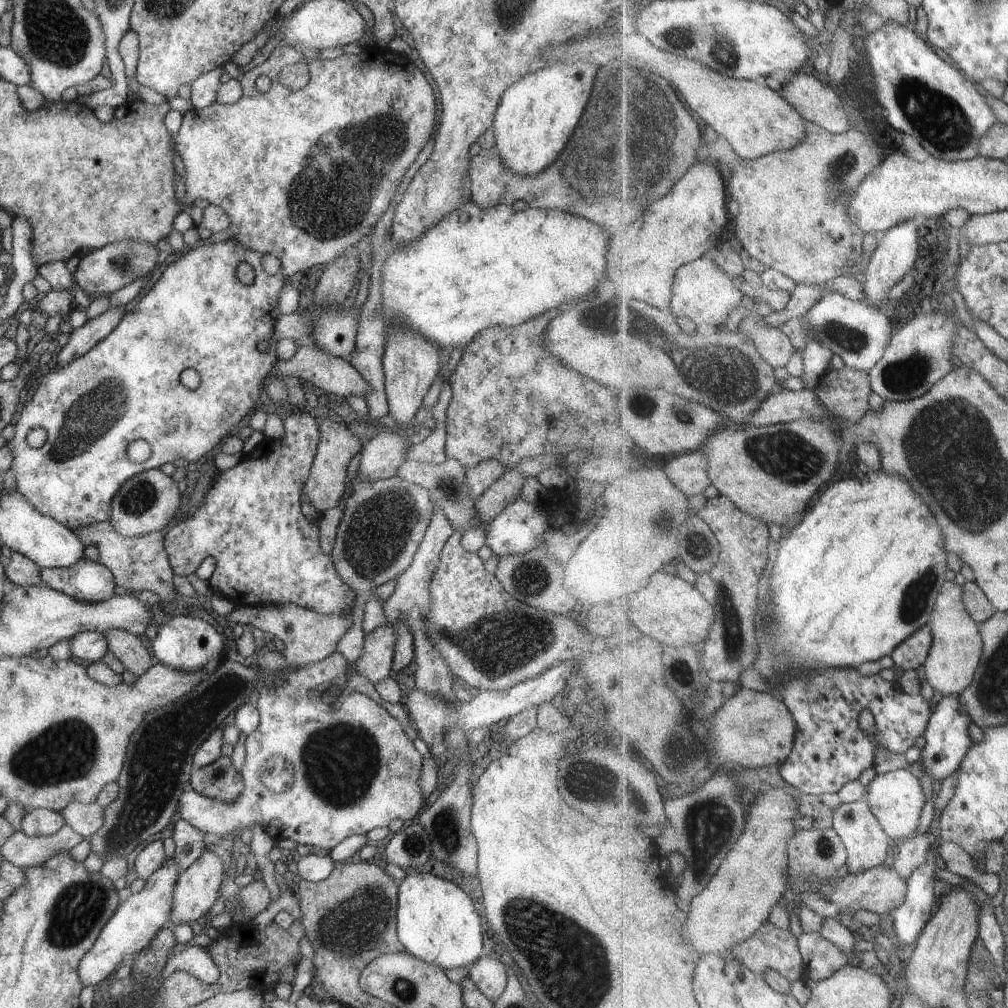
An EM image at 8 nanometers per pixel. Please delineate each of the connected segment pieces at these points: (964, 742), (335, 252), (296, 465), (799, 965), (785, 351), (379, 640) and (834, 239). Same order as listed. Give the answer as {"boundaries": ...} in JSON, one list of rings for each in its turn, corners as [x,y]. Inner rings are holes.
{"boundaries":[[[[944,696],[936,705],[936,709],[929,720],[927,731],[925,732],[926,745],[921,752],[920,765],[917,772],[928,772],[933,776],[933,780],[943,780],[951,776],[953,772],[960,770],[961,762],[965,761],[965,756],[973,746],[973,740],[969,736],[971,728],[971,718],[967,712],[963,712],[957,696]]],[[[374,42],[361,47],[361,52],[357,55],[343,53],[333,60],[307,60],[309,82],[301,90],[293,92],[283,84],[279,84],[277,74],[283,66],[299,62],[302,62],[301,52],[297,52],[291,46],[277,45],[265,62],[261,62],[259,66],[251,68],[241,76],[238,81],[241,86],[241,98],[237,102],[233,104],[214,102],[206,108],[185,112],[181,115],[181,124],[172,141],[174,151],[183,164],[181,178],[184,180],[183,200],[176,199],[176,209],[183,211],[187,206],[191,206],[196,198],[206,200],[211,206],[219,206],[229,218],[227,230],[232,233],[232,239],[247,250],[253,250],[262,255],[268,253],[281,261],[280,271],[285,278],[293,278],[293,274],[303,268],[330,262],[348,248],[367,240],[373,230],[372,227],[386,211],[405,171],[415,161],[418,153],[434,132],[433,120],[435,120],[435,96],[421,70],[418,70],[404,55],[381,48]],[[259,76],[265,76],[270,80],[270,87],[265,92],[259,92],[255,87],[255,79]]],[[[299,411],[285,417],[281,420],[283,426],[283,436],[278,440],[272,440],[264,437],[251,452],[244,454],[239,459],[239,462],[229,468],[229,470],[219,471],[219,476],[211,482],[211,485],[205,492],[203,500],[195,512],[191,516],[185,515],[177,525],[173,526],[168,532],[165,532],[163,536],[163,550],[165,550],[169,568],[173,575],[186,577],[189,574],[195,572],[195,569],[203,562],[204,558],[211,556],[215,560],[215,570],[211,573],[211,576],[207,580],[207,584],[211,586],[214,592],[223,596],[228,601],[231,601],[237,605],[262,605],[266,603],[268,606],[274,603],[295,604],[300,608],[305,608],[309,611],[315,612],[321,616],[331,616],[331,614],[341,614],[341,616],[348,616],[355,606],[355,593],[346,586],[341,578],[338,578],[337,572],[333,567],[330,557],[326,554],[322,554],[319,548],[319,540],[317,540],[317,520],[319,517],[309,522],[303,514],[301,514],[301,508],[299,507],[299,497],[301,495],[301,486],[307,479],[307,472],[311,467],[313,461],[313,452],[315,452],[315,446],[317,446],[317,421],[312,416]]],[[[765,922],[758,934],[745,940],[745,942],[741,942],[741,944],[737,944],[732,951],[733,956],[757,976],[765,976],[767,970],[777,970],[787,980],[795,982],[795,980],[802,979],[805,973],[804,958],[801,956],[798,938],[793,936],[789,928],[783,930],[771,922]]],[[[752,317],[741,329],[752,334],[759,353],[773,366],[773,369],[789,364],[795,348],[789,336],[781,332],[779,327],[768,325],[758,317]]],[[[389,623],[364,634],[361,656],[353,662],[350,672],[364,677],[371,684],[390,677],[393,642],[395,632]]],[[[807,121],[807,138],[794,150],[778,151],[756,160],[741,160],[732,172],[727,192],[740,207],[736,235],[745,254],[791,278],[798,286],[821,288],[841,277],[845,268],[855,266],[863,252],[865,232],[849,216],[849,198],[863,180],[882,164],[883,158],[869,146],[869,138],[857,130],[831,134]]]]}

